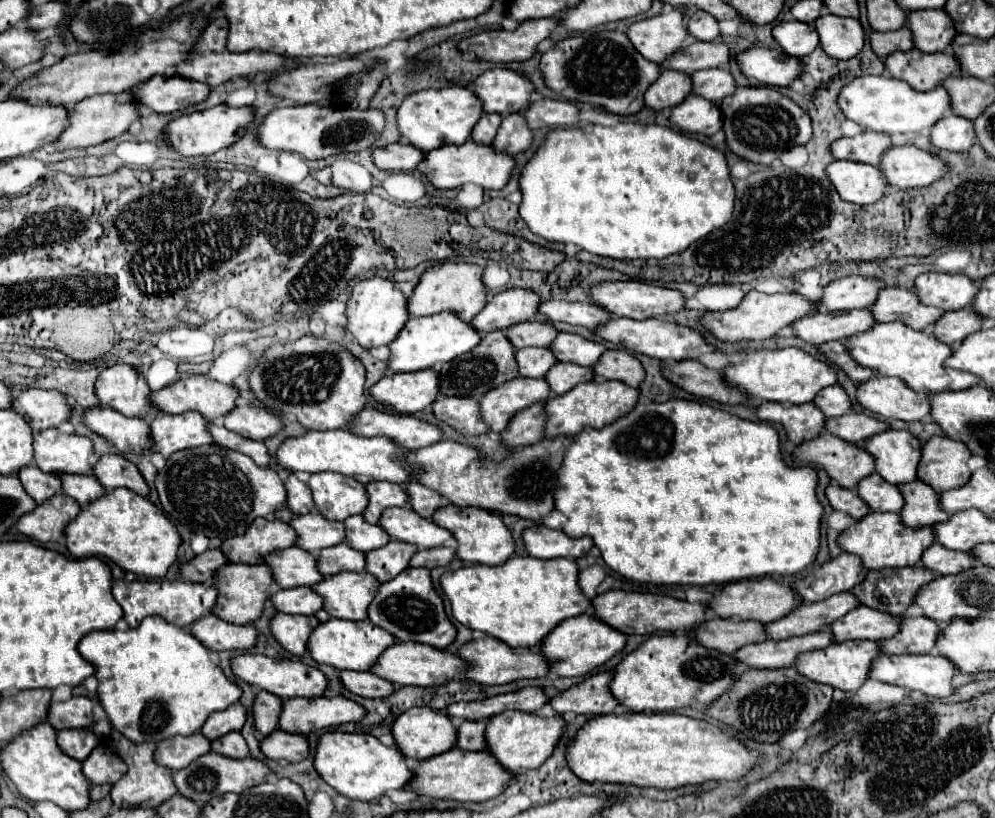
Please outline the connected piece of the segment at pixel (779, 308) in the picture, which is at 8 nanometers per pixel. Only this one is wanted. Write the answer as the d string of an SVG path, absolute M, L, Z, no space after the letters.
M748 292L742 304L734 310L724 310L724 312L706 312L702 318L702 324L714 332L718 340L726 342L740 342L740 340L766 340L776 336L782 328L788 324L794 324L802 316L808 316L818 310L818 302L810 300L806 296L794 294L794 292L784 292L784 294L762 294L762 292Z

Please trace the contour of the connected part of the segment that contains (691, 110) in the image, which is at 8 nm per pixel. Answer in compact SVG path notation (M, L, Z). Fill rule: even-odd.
M688 94L682 104L672 108L670 124L686 134L714 136L722 128L722 112L714 102Z

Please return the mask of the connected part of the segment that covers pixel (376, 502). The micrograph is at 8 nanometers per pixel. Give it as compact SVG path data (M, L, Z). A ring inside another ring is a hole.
M370 482L366 484L368 490L368 508L364 512L364 518L370 524L378 524L382 512L390 506L408 506L410 496L400 484L392 482Z

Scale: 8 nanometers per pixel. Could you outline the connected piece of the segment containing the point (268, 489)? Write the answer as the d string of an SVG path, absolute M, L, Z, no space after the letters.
M218 444L176 452L158 472L156 484L164 512L190 532L208 538L230 538L246 532L248 520L272 516L286 504L288 496L276 470L260 468L250 456Z

